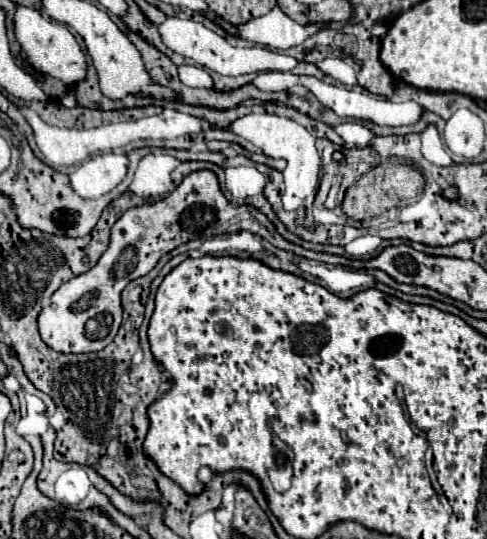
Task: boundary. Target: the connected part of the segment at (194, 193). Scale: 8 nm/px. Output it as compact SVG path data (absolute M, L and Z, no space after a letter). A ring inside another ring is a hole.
M199 170L189 174L177 188L171 192L167 198L161 202L141 206L141 208L131 208L127 210L111 228L111 242L105 254L99 258L99 262L85 274L71 278L69 282L61 284L59 290L51 296L51 304L41 310L39 314L39 332L43 342L53 348L55 352L71 352L71 354L87 354L87 352L99 352L103 350L117 334L121 326L121 290L135 278L145 276L155 264L161 260L163 254L171 252L173 248L195 240L195 238L209 238L217 234L229 234L229 232L253 232L263 236L261 230L275 230L275 226L267 220L263 212L251 206L233 206L225 200L217 176L209 170Z

